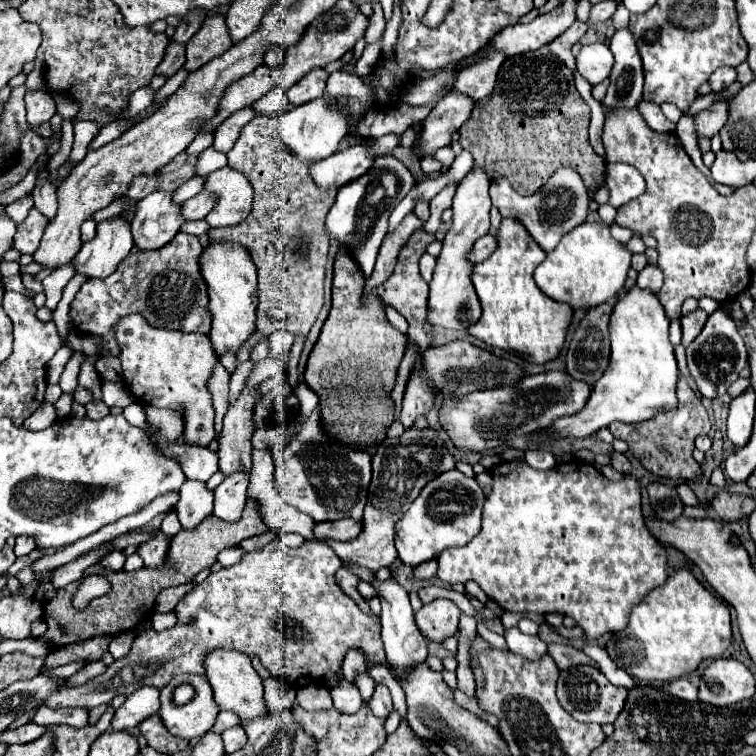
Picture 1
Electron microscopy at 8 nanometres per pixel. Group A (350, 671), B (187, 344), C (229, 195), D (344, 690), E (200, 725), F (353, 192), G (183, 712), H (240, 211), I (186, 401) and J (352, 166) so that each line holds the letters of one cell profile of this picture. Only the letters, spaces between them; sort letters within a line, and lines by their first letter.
A
B I
C H
D
E G
F
J

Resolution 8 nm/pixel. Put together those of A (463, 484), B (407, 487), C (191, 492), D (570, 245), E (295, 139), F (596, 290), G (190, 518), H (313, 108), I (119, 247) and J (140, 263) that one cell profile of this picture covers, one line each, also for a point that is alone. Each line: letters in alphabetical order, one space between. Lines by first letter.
A
B
C G
D F
E H
I
J

